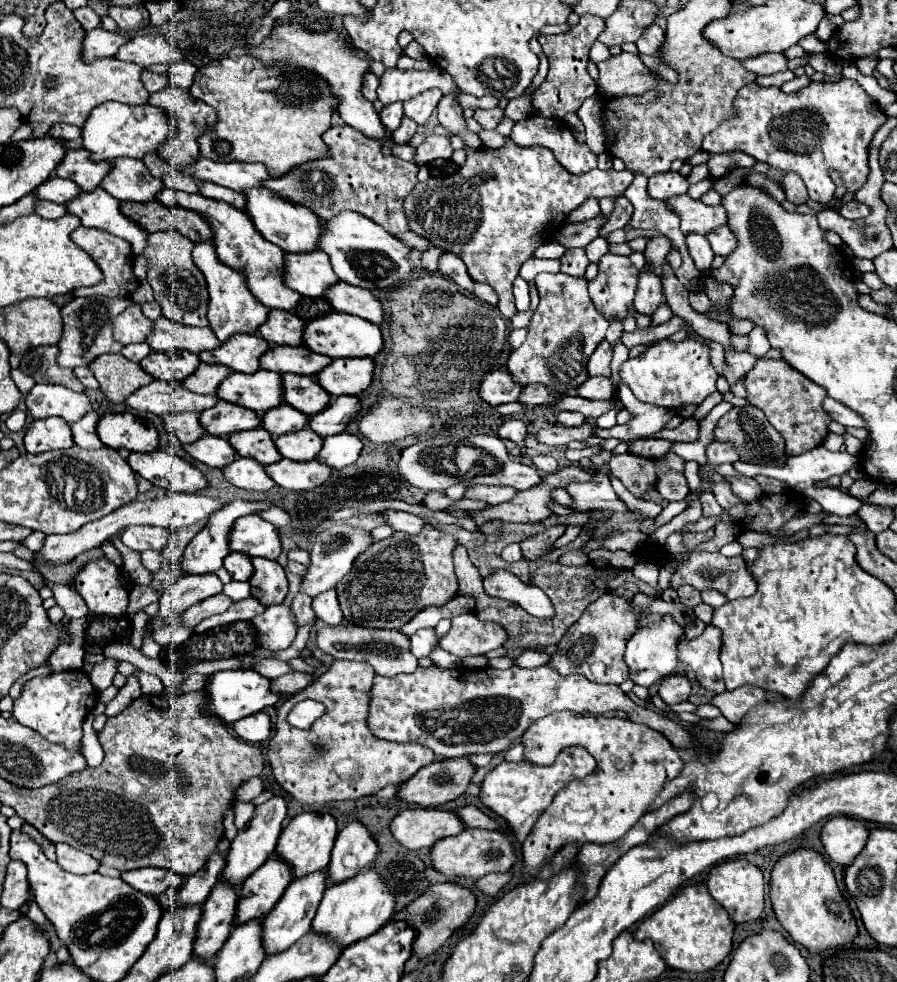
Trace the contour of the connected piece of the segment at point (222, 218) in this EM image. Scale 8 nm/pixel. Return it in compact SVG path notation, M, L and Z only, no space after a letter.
M166 188L160 196L160 202L168 204L168 206L180 206L180 208L190 208L190 210L196 210L200 214L206 216L206 220L210 222L212 230L214 230L214 246L216 246L216 254L218 258L242 272L246 276L246 284L250 288L250 292L268 308L280 308L280 310L294 310L296 304L302 300L302 296L288 288L284 284L284 250L280 250L278 246L274 246L272 242L268 242L258 230L256 226L252 226L252 218L246 216L246 212L242 210L236 210L234 206L230 204L222 204L222 202L216 202L216 200L208 200L200 194L188 194L188 192L180 192L180 190L174 190L174 188Z

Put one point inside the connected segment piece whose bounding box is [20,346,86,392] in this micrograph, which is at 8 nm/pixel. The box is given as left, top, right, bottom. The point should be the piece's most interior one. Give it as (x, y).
(40, 363)

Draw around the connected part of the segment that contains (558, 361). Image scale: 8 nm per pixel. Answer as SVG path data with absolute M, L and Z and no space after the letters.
M538 274L536 288L540 292L540 304L528 324L528 336L524 344L514 350L508 358L508 370L514 376L514 382L528 386L528 384L546 384L554 394L572 394L580 384L588 380L588 356L596 350L596 346L604 340L608 330L608 320L596 312L592 298L588 296L588 280L584 276L568 276L568 274Z

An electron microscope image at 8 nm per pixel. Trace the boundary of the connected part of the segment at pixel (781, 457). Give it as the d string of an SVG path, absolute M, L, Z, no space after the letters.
M750 404L748 408L732 408L728 414L724 414L714 430L714 436L720 442L732 442L740 462L750 462L758 466L784 466L786 464L788 456L786 456L784 438L772 428L764 412Z

